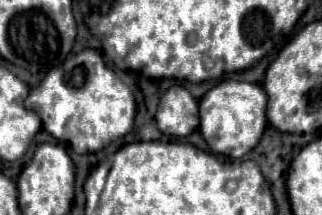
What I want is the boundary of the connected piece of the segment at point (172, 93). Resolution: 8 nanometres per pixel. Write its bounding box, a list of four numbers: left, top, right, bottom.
[155,85,199,137]

